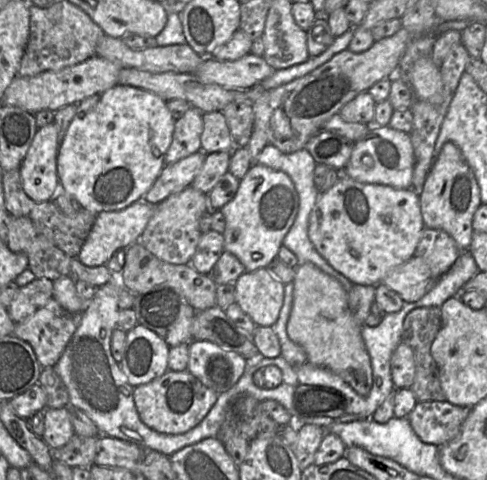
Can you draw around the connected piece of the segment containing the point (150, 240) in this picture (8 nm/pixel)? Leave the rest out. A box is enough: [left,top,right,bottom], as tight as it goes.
[139,186,209,265]

